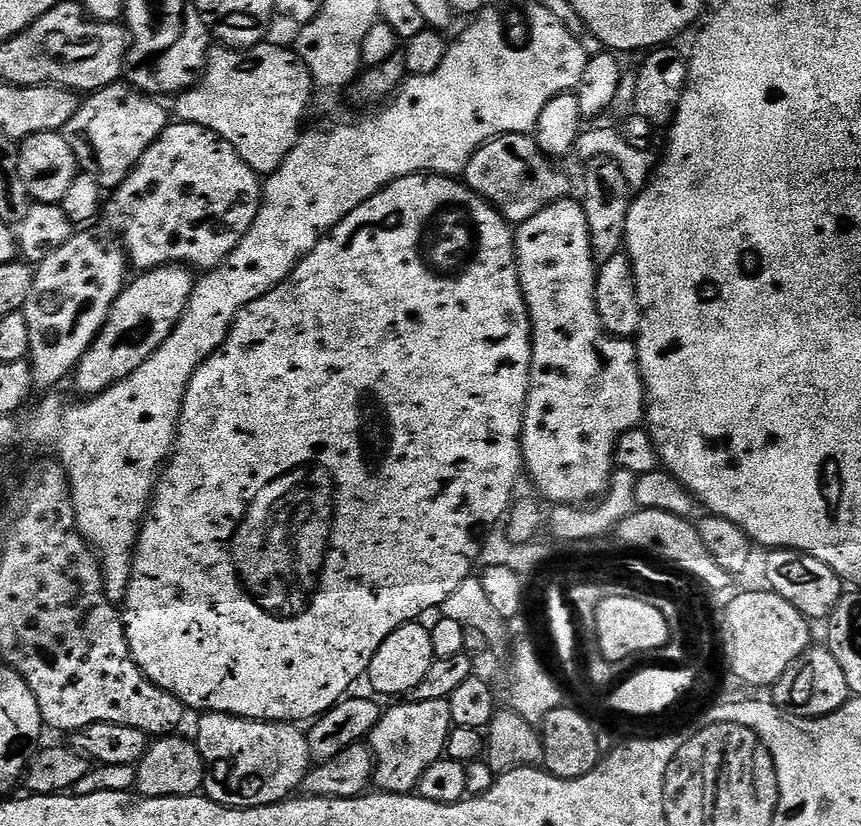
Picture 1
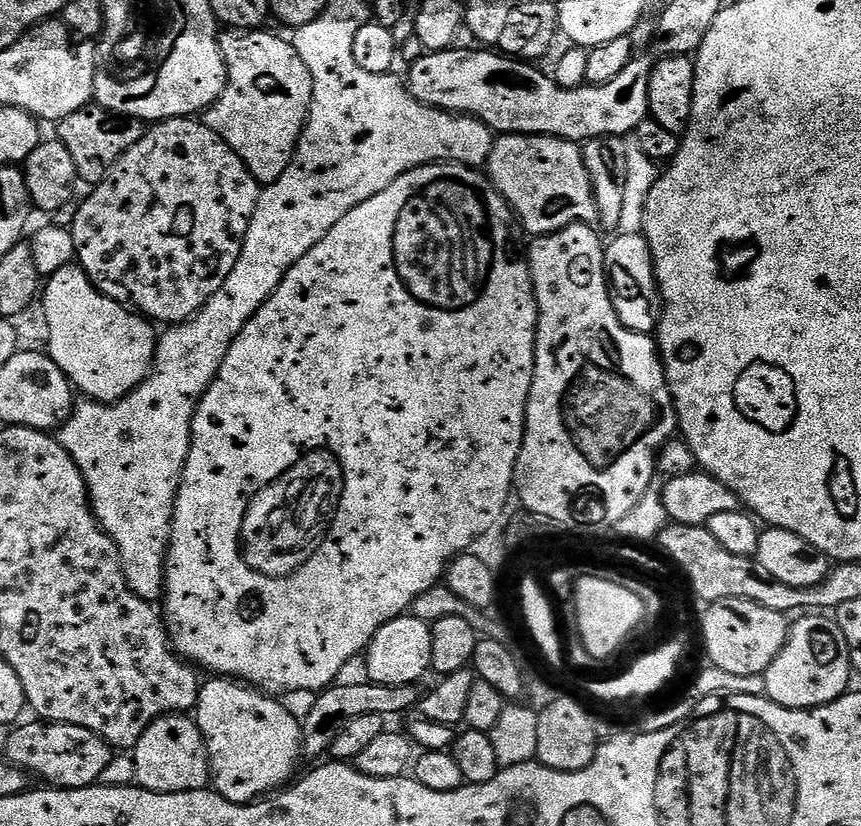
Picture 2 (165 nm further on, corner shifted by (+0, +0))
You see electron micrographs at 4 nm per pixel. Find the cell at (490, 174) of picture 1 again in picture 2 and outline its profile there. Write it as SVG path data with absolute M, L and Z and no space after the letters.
M504 134L493 143L492 153L486 165L487 175L496 191L508 201L513 213L524 219L529 237L549 236L571 224L595 225L598 220L596 195L592 178L586 168L584 154L579 143L559 140L557 136L514 136Z

